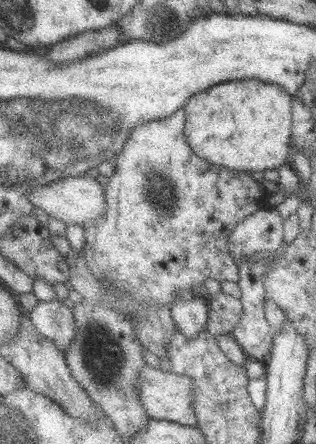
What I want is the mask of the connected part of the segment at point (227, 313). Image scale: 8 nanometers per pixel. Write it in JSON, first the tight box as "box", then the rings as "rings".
{"box":[207,292,243,334],"rings":[[[220,292],[214,297],[207,296],[209,317],[207,330],[214,334],[231,334],[237,322],[243,318],[243,304],[239,298]]]}

